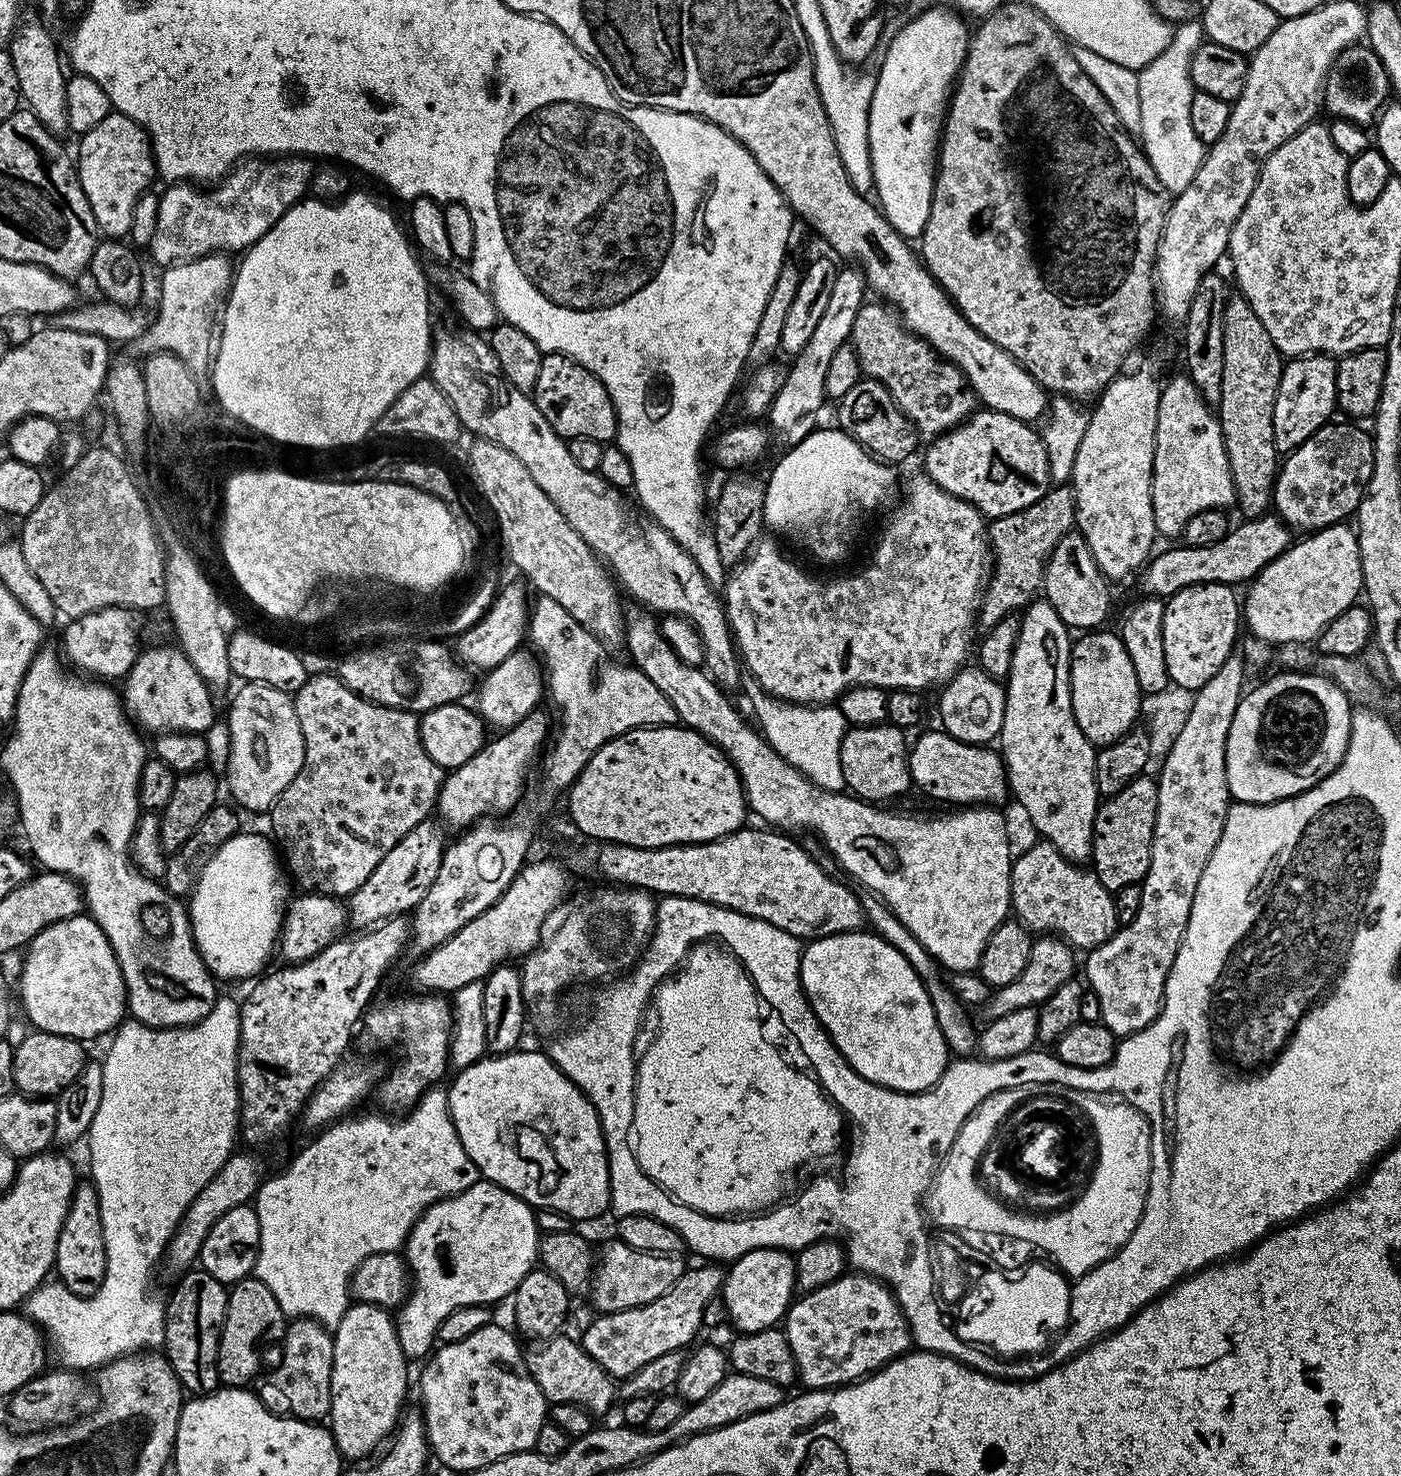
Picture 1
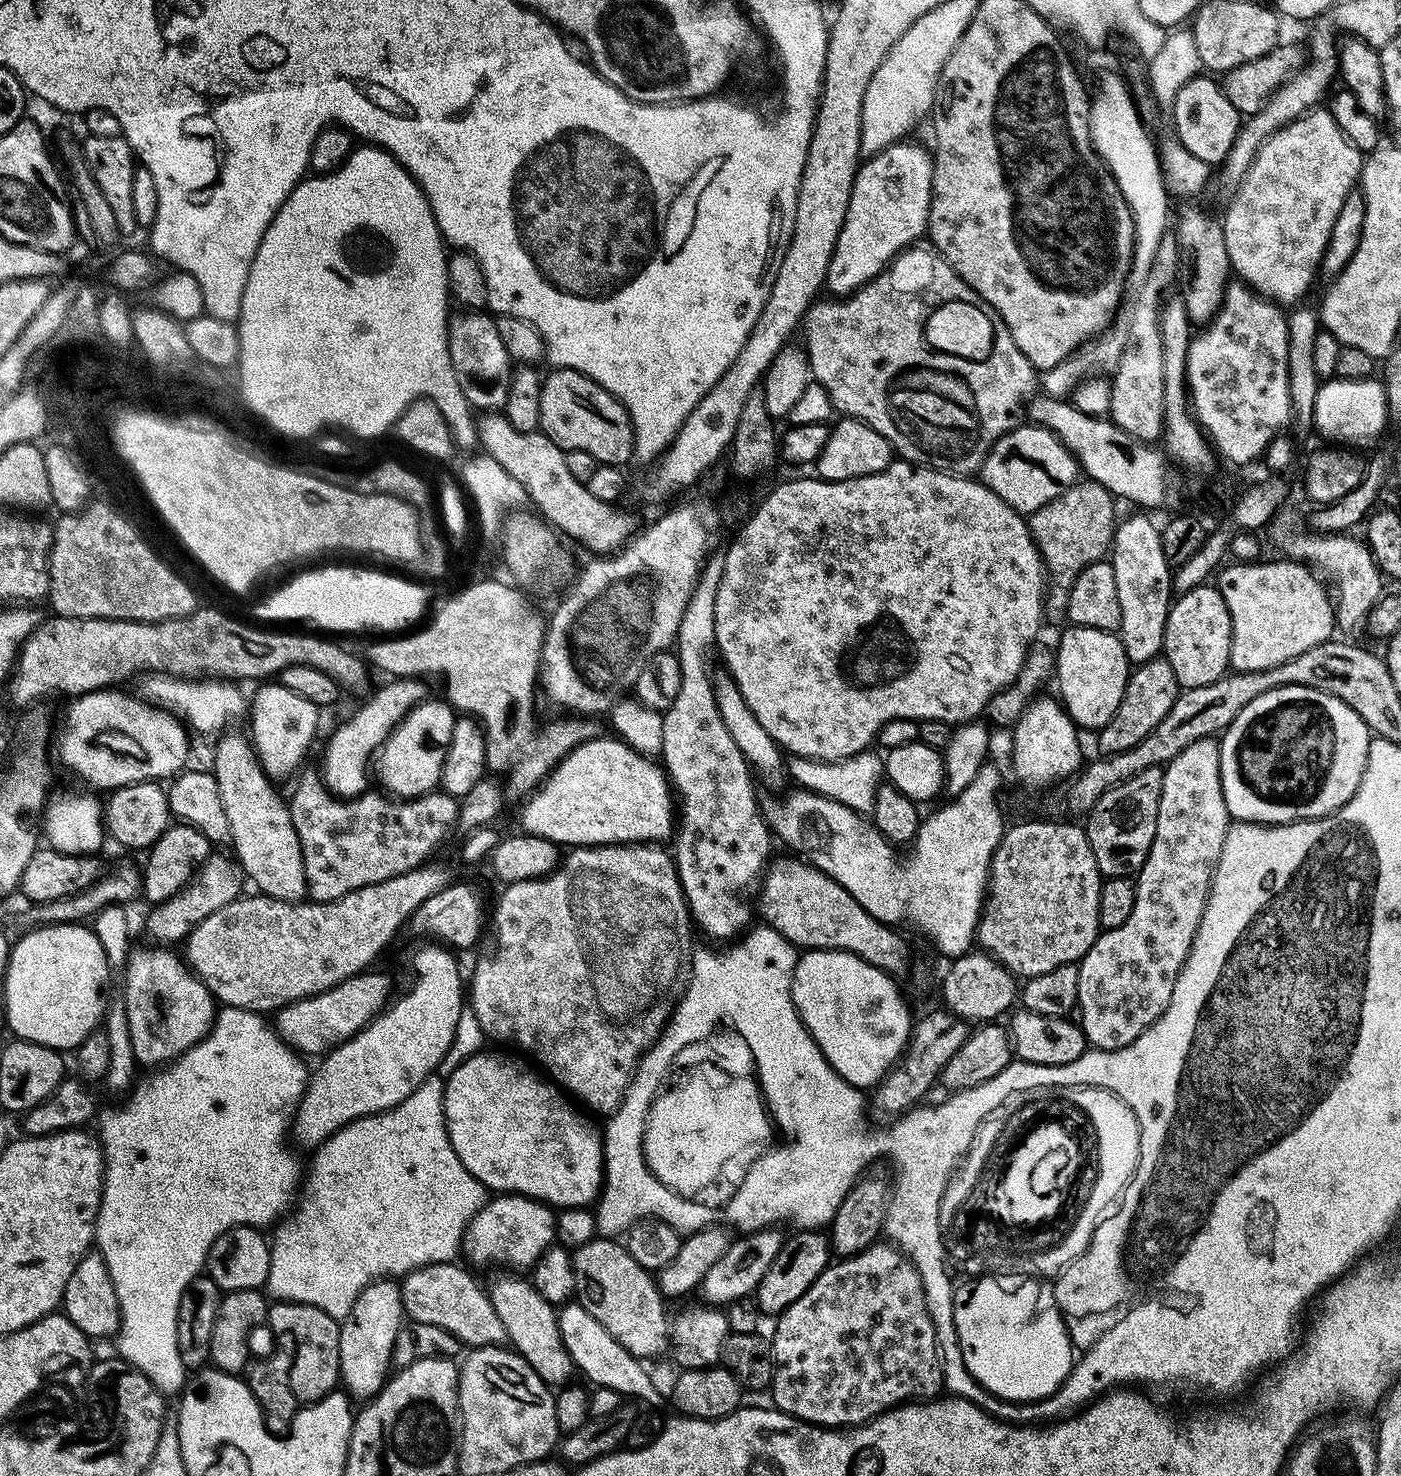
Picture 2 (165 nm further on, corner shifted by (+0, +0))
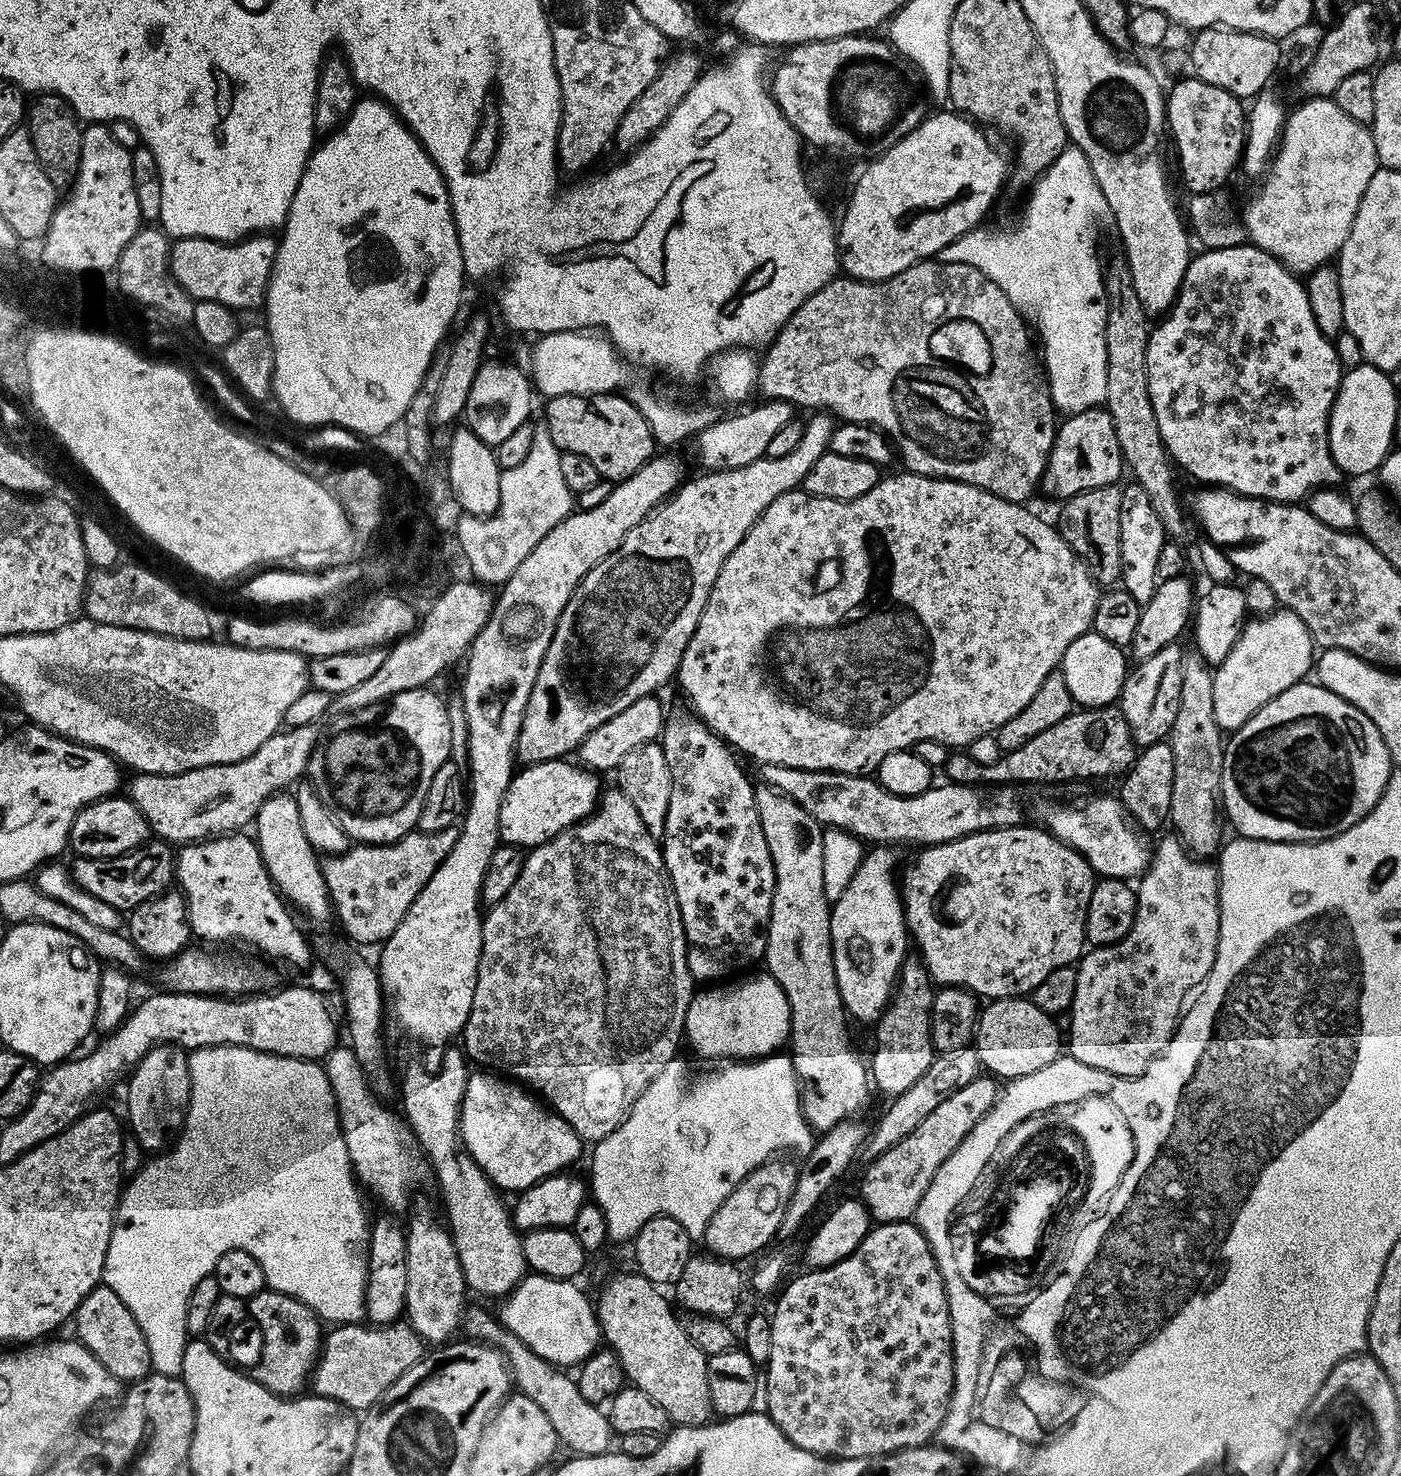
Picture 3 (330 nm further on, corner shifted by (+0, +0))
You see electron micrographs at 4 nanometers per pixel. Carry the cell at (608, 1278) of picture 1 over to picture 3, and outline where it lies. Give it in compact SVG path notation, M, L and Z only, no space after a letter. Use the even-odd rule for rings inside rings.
M773 1158L758 1166L740 1185L714 1210L704 1231L703 1247L711 1255L722 1260L744 1262L755 1252L763 1253L772 1239L777 1239L786 1206L796 1189L797 1165L788 1158Z

